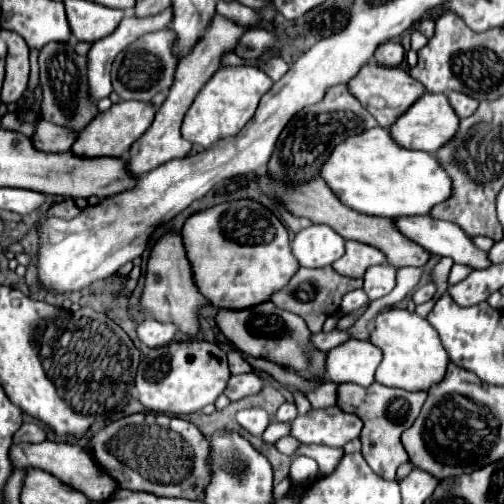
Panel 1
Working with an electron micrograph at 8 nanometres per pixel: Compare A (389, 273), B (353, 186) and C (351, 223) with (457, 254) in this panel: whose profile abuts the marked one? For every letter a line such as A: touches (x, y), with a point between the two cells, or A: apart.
A: apart
B: touches (411, 215)
C: touches (410, 238)

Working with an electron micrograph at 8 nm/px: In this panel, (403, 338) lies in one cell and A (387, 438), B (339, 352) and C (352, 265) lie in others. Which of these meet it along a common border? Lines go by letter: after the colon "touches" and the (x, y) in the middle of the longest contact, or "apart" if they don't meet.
A: touches (399, 387)
B: touches (380, 360)
C: apart

